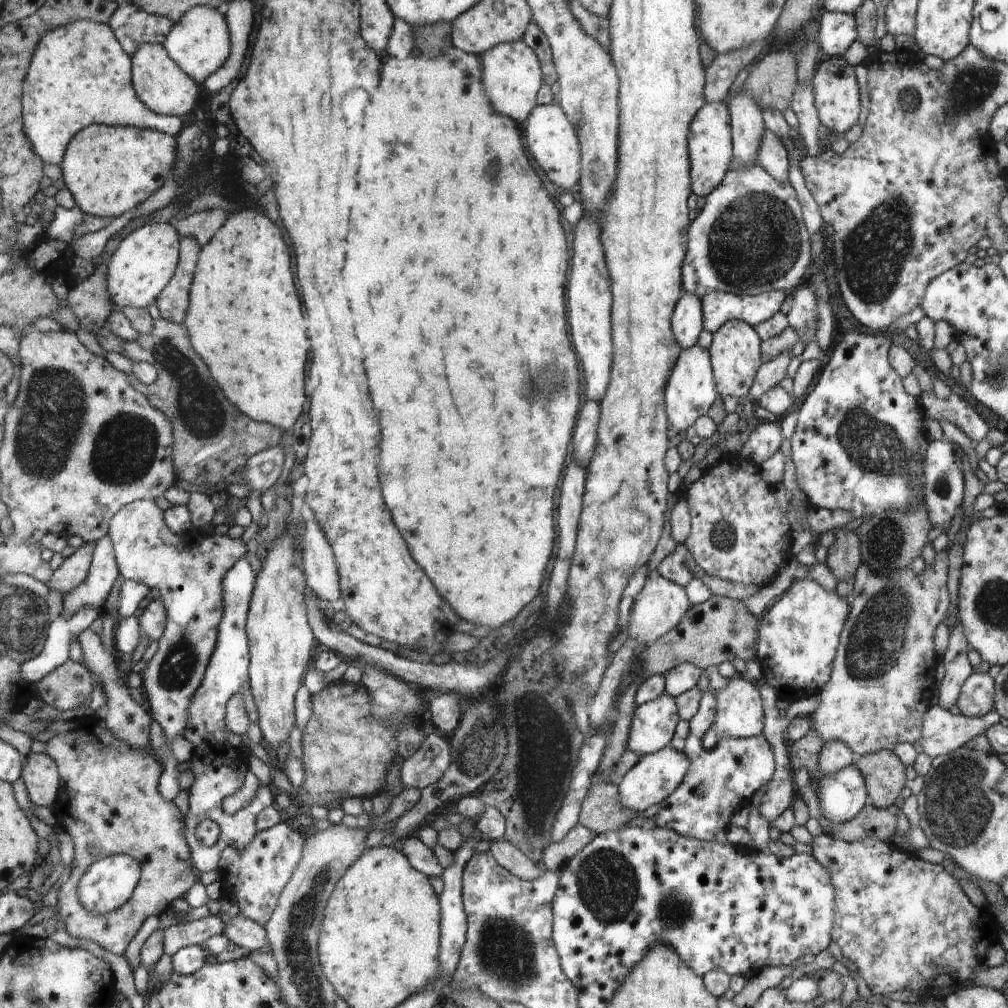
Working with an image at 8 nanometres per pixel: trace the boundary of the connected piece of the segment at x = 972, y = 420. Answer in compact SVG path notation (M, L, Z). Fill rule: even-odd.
M923 391L919 397L924 419L947 421L957 426L972 440L979 443L988 434L989 427L963 398L951 394L947 399Z

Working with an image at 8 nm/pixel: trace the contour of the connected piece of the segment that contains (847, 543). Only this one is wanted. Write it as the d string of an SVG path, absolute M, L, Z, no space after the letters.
M836 528L834 542L828 548L828 568L837 580L852 580L861 564L860 538L857 530Z

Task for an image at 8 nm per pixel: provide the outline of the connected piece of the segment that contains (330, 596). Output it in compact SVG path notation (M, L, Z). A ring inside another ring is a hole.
M307 505L302 506L304 518L304 572L308 574L308 586L321 600L334 602L341 597L341 588L337 566L330 543L314 512Z

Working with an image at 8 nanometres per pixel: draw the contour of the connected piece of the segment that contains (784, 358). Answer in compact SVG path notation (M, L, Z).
M792 349L784 350L778 358L770 360L760 366L756 374L754 384L751 386L749 398L755 406L758 398L768 392L772 386L776 386L787 375L788 365L792 362Z

